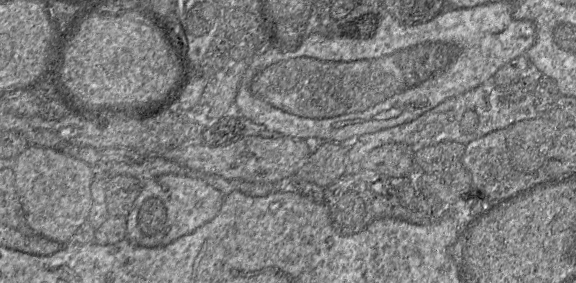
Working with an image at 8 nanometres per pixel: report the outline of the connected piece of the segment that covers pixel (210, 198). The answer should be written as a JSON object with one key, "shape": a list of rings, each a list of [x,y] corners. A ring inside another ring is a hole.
{"shape":[[[163,174],[143,184],[127,215],[126,238],[143,247],[167,245],[212,220],[225,195],[204,180],[177,174]]]}

